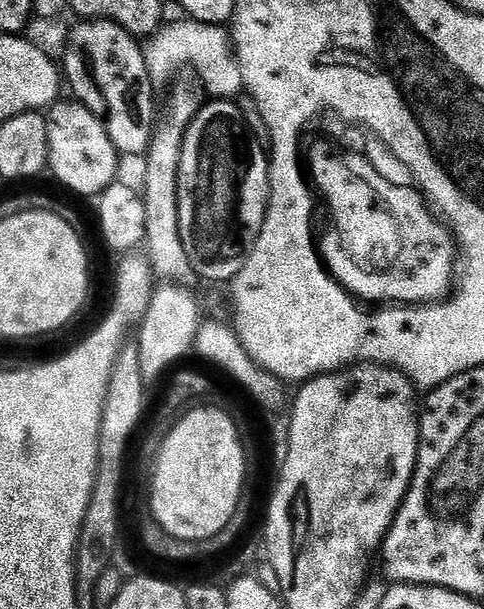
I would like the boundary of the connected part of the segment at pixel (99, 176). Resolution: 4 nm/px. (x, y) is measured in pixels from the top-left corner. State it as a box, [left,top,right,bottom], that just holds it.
[46,99,120,198]

